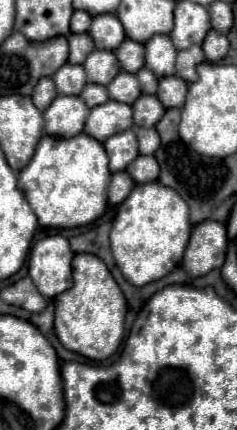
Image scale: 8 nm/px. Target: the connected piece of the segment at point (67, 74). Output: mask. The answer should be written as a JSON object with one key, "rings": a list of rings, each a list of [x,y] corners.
{"rings":[[[65,63],[53,75],[53,81],[55,81],[55,87],[61,95],[79,95],[83,85],[87,83],[87,77],[85,77],[85,69],[81,65]]]}

